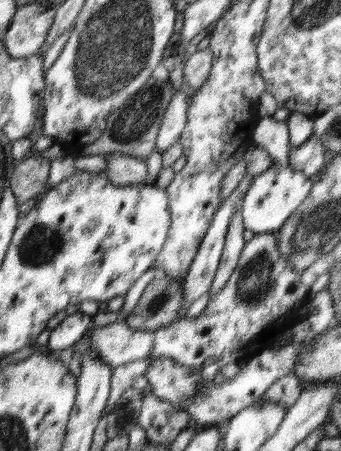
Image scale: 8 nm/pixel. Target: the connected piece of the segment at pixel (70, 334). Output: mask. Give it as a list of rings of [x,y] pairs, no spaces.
[[[79,310],[70,314],[58,324],[57,327],[51,329],[48,348],[55,351],[62,351],[69,346],[75,345],[86,333],[92,325],[93,315],[87,315]]]

